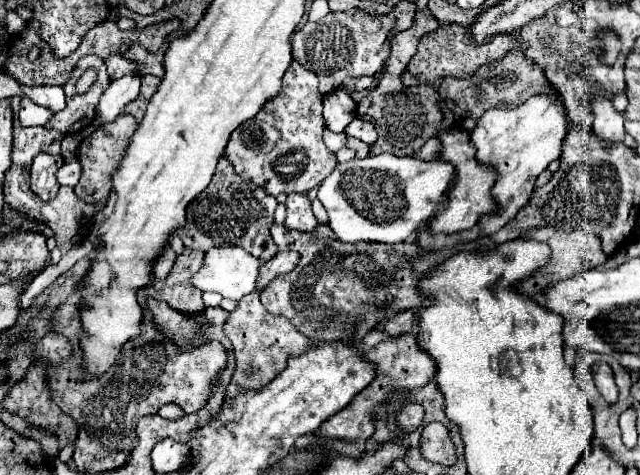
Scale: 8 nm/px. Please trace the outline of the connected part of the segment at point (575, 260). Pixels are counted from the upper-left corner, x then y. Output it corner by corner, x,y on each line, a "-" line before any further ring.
538,227
538,229
528,229
522,239
534,239
534,241
540,241
540,243
548,243
550,249
552,249
552,257
550,261
538,269
534,275
530,275
530,279
524,279
518,283
518,291
520,293
530,293
530,295
538,295
544,287
548,287
550,283
554,281
560,281
560,279
568,279
576,273
582,273
586,269
591,269
604,263
608,259
602,251
600,251
600,239
594,235
594,233
588,233
588,231
572,231
572,233
562,233
554,227

